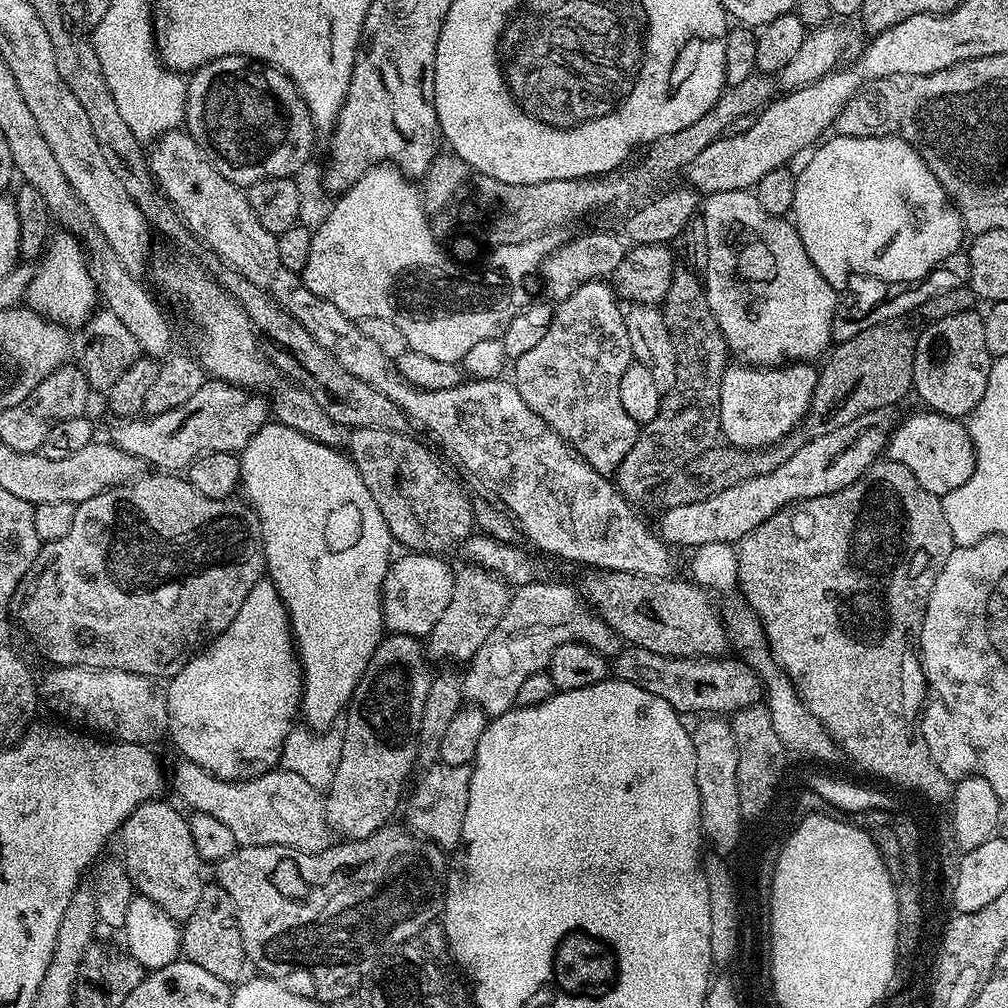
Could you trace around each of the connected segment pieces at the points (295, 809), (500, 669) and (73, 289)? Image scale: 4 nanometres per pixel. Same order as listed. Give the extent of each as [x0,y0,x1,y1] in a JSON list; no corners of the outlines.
[[170,758,330,852],[463,582,622,717],[26,235,98,330]]

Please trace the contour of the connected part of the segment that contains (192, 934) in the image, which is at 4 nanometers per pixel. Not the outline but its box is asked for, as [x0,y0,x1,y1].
[180,882,246,985]

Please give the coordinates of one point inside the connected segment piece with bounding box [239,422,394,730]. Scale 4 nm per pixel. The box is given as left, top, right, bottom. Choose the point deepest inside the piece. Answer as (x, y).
(327, 548)

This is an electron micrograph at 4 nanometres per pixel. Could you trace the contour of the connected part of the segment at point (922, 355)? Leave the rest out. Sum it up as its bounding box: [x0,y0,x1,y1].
[912,310,994,418]

